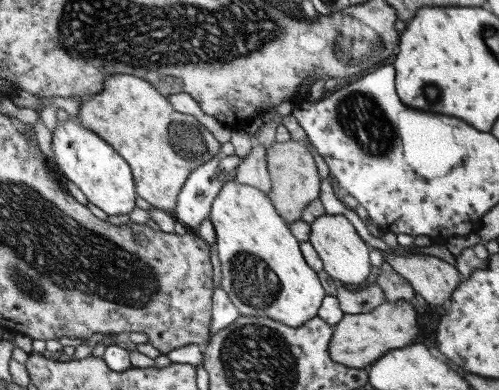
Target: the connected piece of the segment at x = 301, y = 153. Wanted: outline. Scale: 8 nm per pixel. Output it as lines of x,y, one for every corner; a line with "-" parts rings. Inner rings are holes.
293,140
273,142
265,154
265,166
267,166
267,176
269,176
269,190
265,196
269,198
279,218
287,226
293,222
299,222
301,210
307,208
311,202
319,200
319,194
321,194
321,178
319,178
319,170
315,166
313,156
299,142
293,142

